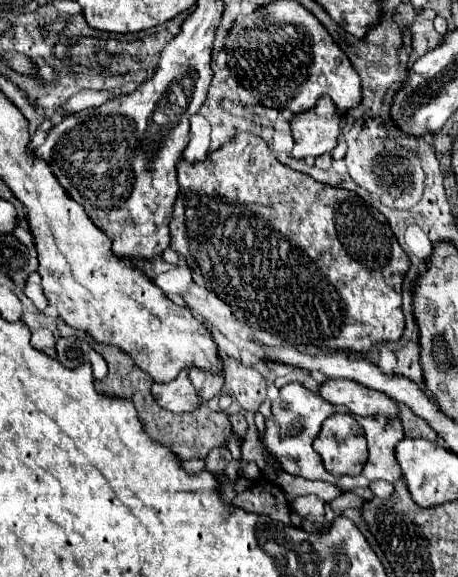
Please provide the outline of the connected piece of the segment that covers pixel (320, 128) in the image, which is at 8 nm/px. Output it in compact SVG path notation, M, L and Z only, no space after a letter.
M321 97L313 109L295 115L289 121L295 137L295 147L291 155L301 159L307 155L319 157L333 151L341 133L341 117L343 113L335 109L331 97Z

